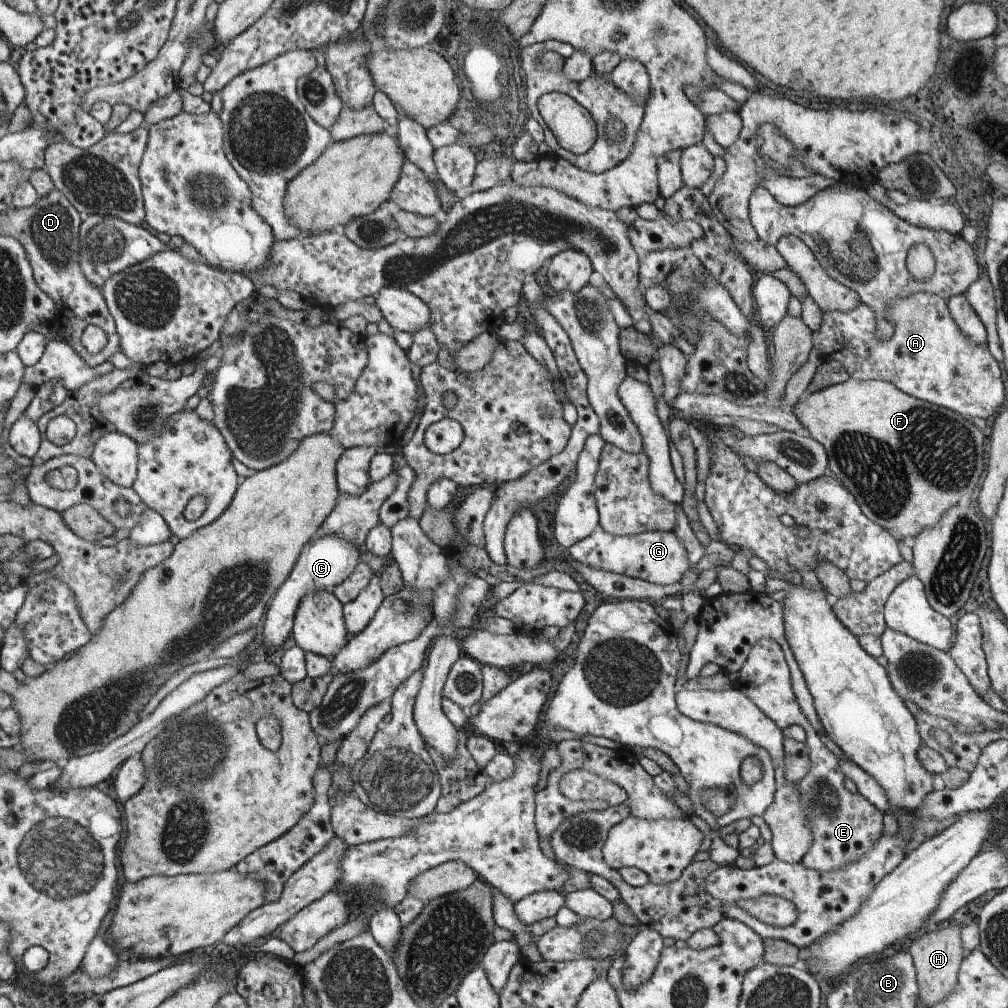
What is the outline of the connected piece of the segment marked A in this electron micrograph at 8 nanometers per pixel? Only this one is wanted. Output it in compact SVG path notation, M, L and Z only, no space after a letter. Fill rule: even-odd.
M918 292L916 294L907 297L898 297L890 306L887 308L886 318L891 322L894 322L894 334L889 340L881 340L876 337L875 331L875 312L864 303L860 303L857 307L852 310L846 311L823 311L822 322L820 330L813 331L813 344L816 345L822 352L822 357L825 360L836 359L839 360L844 368L848 371L850 377L856 380L868 380L876 379L881 381L888 381L897 386L902 392L909 394L910 396L916 397L917 399L922 399L932 404L953 410L963 417L968 419L976 418L990 418L994 412L999 411L1004 404L1004 396L1006 396L1006 390L1004 389L1004 382L1002 381L1002 372L1000 371L999 362L990 354L990 351L986 347L981 347L980 345L972 344L958 328L958 325L954 322L954 319L949 315L949 310L947 307L947 302L942 300L938 295L929 295L928 293Z

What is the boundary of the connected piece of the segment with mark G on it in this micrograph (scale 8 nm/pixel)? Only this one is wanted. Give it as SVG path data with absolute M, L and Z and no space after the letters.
M598 525L590 536L573 544L569 554L574 561L590 568L642 579L655 585L674 584L691 568L688 551L674 531L646 531L632 536L618 536Z

